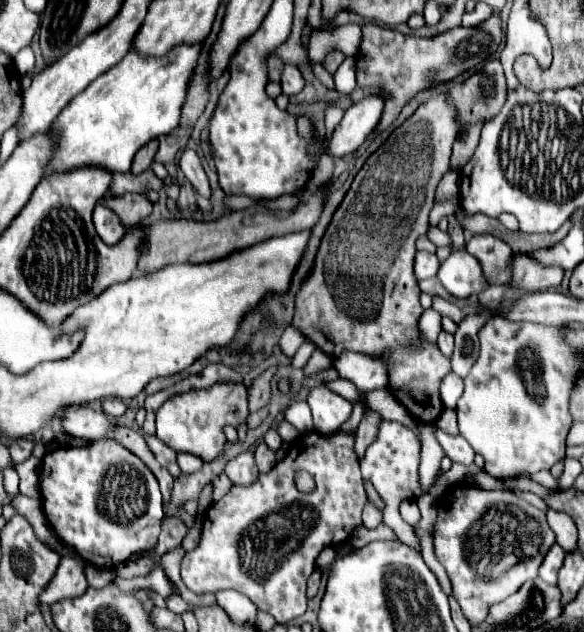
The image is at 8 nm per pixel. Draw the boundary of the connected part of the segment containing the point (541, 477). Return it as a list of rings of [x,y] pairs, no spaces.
[[[542,470],[536,474],[533,474],[530,479],[543,485],[546,488],[553,490],[562,490],[558,484],[558,481],[555,480],[555,478],[551,475],[550,471]]]

